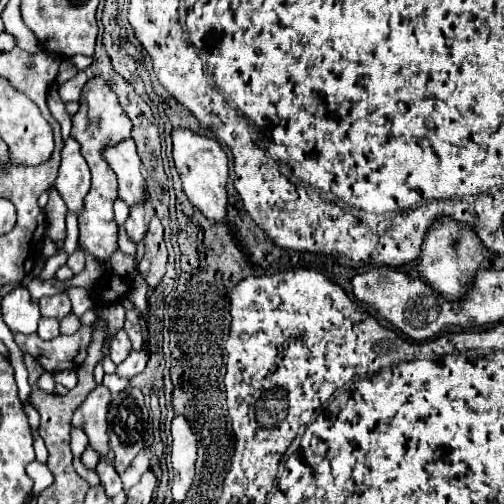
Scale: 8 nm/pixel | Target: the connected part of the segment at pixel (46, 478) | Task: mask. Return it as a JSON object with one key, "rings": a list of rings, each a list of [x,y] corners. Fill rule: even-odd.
{"rings":[[[32,460],[32,462],[26,466],[26,474],[28,474],[28,476],[32,478],[32,482],[34,482],[34,492],[32,492],[32,496],[38,494],[38,492],[42,492],[42,490],[52,482],[52,472],[48,470],[46,464],[42,464],[42,462],[38,462],[38,460]]]}

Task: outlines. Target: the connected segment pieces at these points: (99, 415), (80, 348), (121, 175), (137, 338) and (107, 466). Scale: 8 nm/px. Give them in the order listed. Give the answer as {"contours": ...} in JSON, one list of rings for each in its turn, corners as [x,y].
{"contours":[[[[96,386],[88,398],[82,402],[82,406],[76,410],[72,418],[72,426],[84,428],[86,436],[90,438],[90,446],[100,454],[108,454],[108,424],[106,424],[106,412],[108,404],[112,400],[112,394],[106,386]]],[[[96,324],[81,326],[72,336],[58,336],[50,342],[40,340],[38,334],[14,334],[14,342],[24,354],[34,356],[40,366],[48,372],[72,370],[86,359],[88,344],[92,342],[92,332]]],[[[132,138],[118,142],[116,146],[104,148],[104,158],[118,178],[118,196],[128,204],[142,202],[146,196],[146,180],[142,176],[140,158],[136,154],[136,144]]],[[[128,310],[128,312],[126,312],[124,330],[126,330],[126,334],[130,336],[132,348],[134,348],[134,350],[140,350],[144,338],[142,338],[142,328],[140,328],[140,320],[138,320],[138,312],[136,312],[136,310]]],[[[102,458],[102,460],[98,462],[96,472],[98,472],[98,476],[100,476],[100,480],[102,480],[102,484],[104,484],[108,496],[116,496],[118,492],[122,492],[120,476],[118,476],[118,472],[114,470],[114,466],[110,464],[108,458]]]]}

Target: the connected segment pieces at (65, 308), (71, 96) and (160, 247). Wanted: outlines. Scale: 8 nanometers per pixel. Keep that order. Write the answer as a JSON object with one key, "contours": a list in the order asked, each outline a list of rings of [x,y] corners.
{"contours":[[[[54,294],[40,298],[40,314],[42,318],[62,320],[70,312],[70,300],[66,294]]],[[[78,72],[78,76],[74,76],[74,78],[66,80],[66,82],[62,82],[60,88],[58,88],[60,98],[62,98],[64,102],[78,102],[80,92],[82,92],[86,80],[88,80],[88,78],[86,78],[86,72]]],[[[158,216],[150,218],[148,232],[144,236],[144,246],[146,246],[146,252],[138,264],[138,270],[146,278],[150,290],[154,290],[166,272],[166,258],[168,258],[166,246],[164,246],[164,236],[162,236],[162,224],[160,224]]]]}

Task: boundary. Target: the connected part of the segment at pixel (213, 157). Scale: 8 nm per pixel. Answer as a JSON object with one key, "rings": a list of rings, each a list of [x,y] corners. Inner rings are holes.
{"rings":[[[190,128],[172,130],[174,142],[174,164],[182,180],[182,188],[188,200],[210,220],[220,222],[226,218],[226,182],[228,182],[228,158],[216,138],[200,136]]]}

